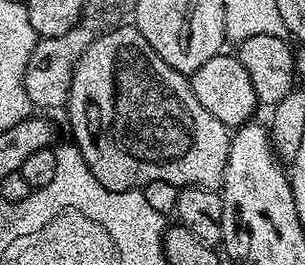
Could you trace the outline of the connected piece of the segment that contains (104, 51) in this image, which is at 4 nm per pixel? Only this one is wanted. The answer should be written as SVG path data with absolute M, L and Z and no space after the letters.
M120 24L92 37L89 48L77 60L65 113L71 121L74 145L78 146L93 176L113 192L138 190L153 180L169 180L178 186L200 186L218 191L223 185L232 135L213 112L201 108L188 75L177 72L141 36L133 24Z

